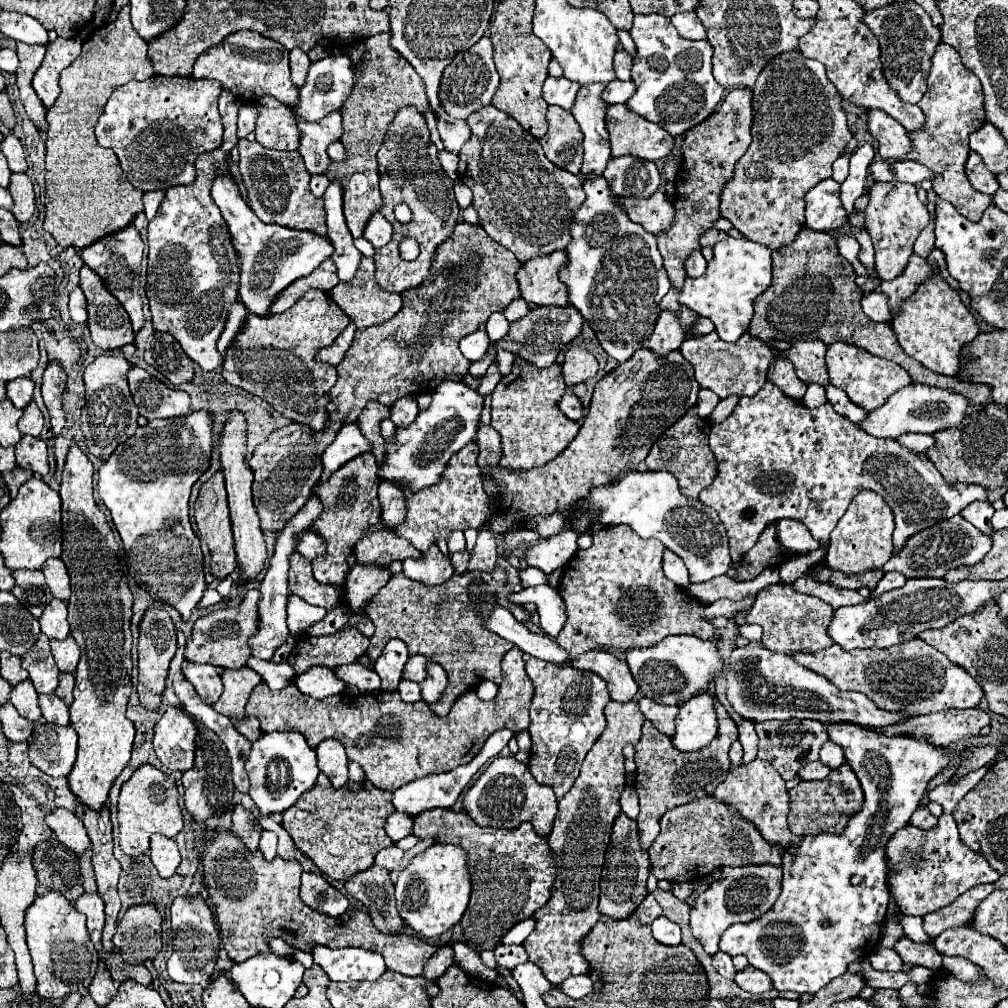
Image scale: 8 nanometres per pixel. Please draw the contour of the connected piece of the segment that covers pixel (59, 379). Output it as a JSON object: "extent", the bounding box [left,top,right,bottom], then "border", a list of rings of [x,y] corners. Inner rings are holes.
{"extent":[42,360,66,434],"border":[[[50,360],[44,378],[42,378],[42,398],[50,412],[50,424],[54,434],[60,434],[64,428],[64,412],[62,412],[62,392],[66,386],[66,372],[56,364],[56,360]]]}

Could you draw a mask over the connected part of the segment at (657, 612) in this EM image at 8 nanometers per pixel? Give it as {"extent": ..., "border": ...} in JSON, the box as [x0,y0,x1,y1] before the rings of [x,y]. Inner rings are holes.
{"extent":[556,526,752,656],"border":[[[628,526],[602,528],[592,538],[594,544],[588,550],[578,550],[564,566],[564,576],[558,584],[568,618],[556,642],[570,656],[592,648],[650,648],[668,634],[692,634],[702,640],[712,640],[716,638],[714,618],[726,616],[734,620],[738,612],[746,612],[752,606],[752,598],[738,602],[720,598],[712,604],[692,598],[684,588],[664,576],[664,544],[660,540],[644,540]]]}

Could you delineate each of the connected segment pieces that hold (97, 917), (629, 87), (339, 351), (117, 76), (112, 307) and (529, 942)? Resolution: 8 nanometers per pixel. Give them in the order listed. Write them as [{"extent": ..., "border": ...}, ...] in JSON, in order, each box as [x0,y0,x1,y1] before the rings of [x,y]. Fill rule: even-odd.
[{"extent":[74,894,104,946],"border":[[[82,894],[76,902],[74,908],[78,912],[84,912],[88,918],[88,934],[90,940],[100,946],[102,930],[104,930],[104,902],[100,900],[98,894]]]},{"extent":[604,80,636,104],"border":[[[614,80],[606,86],[604,90],[604,100],[608,104],[626,104],[630,98],[632,98],[632,92],[636,90],[636,84],[632,84],[632,80],[626,80],[626,82],[620,82],[620,80]]]},{"extent":[316,320,356,366],"border":[[[350,320],[350,324],[344,328],[344,332],[338,336],[338,340],[326,348],[320,348],[316,354],[316,360],[320,362],[328,362],[328,364],[334,364],[338,366],[340,360],[344,358],[344,352],[348,350],[348,346],[352,344],[352,338],[354,338],[354,332],[356,332],[356,324],[354,320]]]},{"extent":[44,6,156,248],"border":[[[124,6],[114,22],[108,22],[106,26],[100,26],[92,30],[88,40],[82,44],[82,52],[64,72],[60,74],[60,96],[56,98],[56,104],[48,110],[48,140],[46,140],[46,218],[44,218],[44,230],[54,236],[54,240],[60,246],[74,246],[84,248],[98,238],[116,232],[124,226],[128,226],[138,212],[142,212],[142,190],[134,188],[116,158],[116,154],[110,148],[104,148],[98,144],[94,128],[98,124],[100,114],[104,112],[104,104],[110,98],[110,94],[130,82],[130,80],[148,80],[156,72],[152,68],[152,62],[148,60],[148,44],[136,34],[130,22],[128,6]]]},{"extent":[80,266,134,350],"border":[[[88,266],[80,270],[80,288],[88,300],[88,328],[94,344],[102,350],[134,344],[130,316]]]},{"extent":[522,700,646,984],"border":[[[610,700],[610,704],[604,708],[604,714],[608,722],[604,732],[594,742],[594,748],[586,754],[578,780],[558,802],[554,828],[548,836],[558,874],[548,904],[536,912],[534,932],[522,944],[530,956],[530,962],[544,972],[550,984],[562,984],[566,978],[588,974],[590,970],[590,964],[580,954],[580,942],[600,918],[600,872],[604,864],[604,852],[610,842],[612,824],[620,812],[620,794],[626,786],[622,748],[640,740],[640,728],[646,720],[634,702],[616,704]]]}]

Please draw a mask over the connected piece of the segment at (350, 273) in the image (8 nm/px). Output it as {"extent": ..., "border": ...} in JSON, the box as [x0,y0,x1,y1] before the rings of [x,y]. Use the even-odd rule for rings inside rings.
{"extent":[324,182,364,282],"border":[[[332,182],[328,190],[324,192],[324,208],[326,208],[326,224],[328,224],[328,238],[334,244],[332,260],[338,268],[340,282],[350,282],[358,268],[360,260],[364,258],[362,252],[354,246],[354,238],[348,232],[348,226],[344,222],[342,214],[342,188],[338,182]]]}

